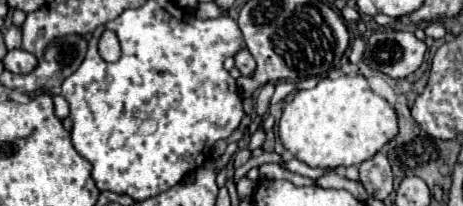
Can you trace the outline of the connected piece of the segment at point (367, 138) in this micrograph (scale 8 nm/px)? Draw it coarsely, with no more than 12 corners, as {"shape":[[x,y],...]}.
{"shape":[[364,76],[286,102],[278,136],[310,168],[346,168],[396,136]]}

